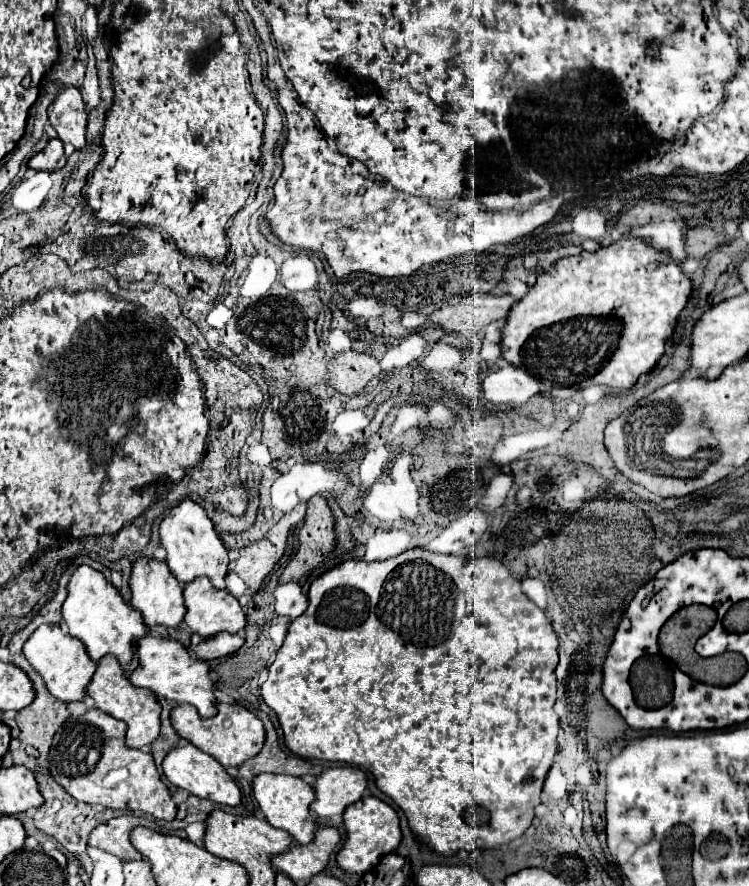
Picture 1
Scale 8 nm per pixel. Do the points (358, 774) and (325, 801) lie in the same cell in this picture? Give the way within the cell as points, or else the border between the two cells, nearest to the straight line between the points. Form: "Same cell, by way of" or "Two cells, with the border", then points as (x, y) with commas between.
Same cell, by way of (332, 786)

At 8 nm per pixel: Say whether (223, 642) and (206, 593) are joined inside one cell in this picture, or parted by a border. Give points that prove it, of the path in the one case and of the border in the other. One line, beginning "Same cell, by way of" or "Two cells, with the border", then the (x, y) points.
Two cells, with the border (191, 633), (201, 635), (205, 638), (213, 637), (214, 635), (217, 635), (221, 632), (228, 632), (233, 634), (242, 633)

